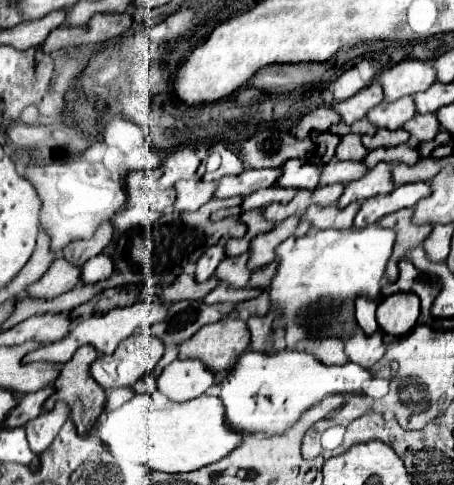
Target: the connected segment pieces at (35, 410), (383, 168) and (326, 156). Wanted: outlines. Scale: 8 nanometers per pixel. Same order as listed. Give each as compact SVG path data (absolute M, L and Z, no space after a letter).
M47 386L39 392L31 392L31 394L25 394L23 400L11 410L11 414L7 416L7 422L5 426L7 428L19 428L19 426L25 426L29 420L37 418L41 414L41 408L43 408L43 402L53 394L53 388Z
M379 162L363 178L349 182L343 196L339 198L339 206L345 208L355 200L367 200L379 194L393 192L395 184L391 184L391 168L393 168L391 162Z
M315 132L315 134L311 134L311 140L315 142L317 150L321 152L321 156L317 156L317 160L327 164L335 156L335 148L339 146L341 138L331 134L331 132Z

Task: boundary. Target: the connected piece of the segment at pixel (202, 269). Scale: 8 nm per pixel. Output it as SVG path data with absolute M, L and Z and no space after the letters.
M223 240L223 242L219 242L217 246L209 248L209 250L199 258L195 278L197 278L199 282L209 280L209 278L213 276L213 272L217 270L217 266L219 266L219 262L221 262L223 258L225 258L225 240Z

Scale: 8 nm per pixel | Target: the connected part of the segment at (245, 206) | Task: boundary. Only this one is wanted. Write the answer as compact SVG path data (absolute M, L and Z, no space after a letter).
M271 186L271 188L263 188L259 192L253 192L251 196L247 196L241 204L241 210L251 210L251 208L265 208L269 204L275 202L289 202L293 196L297 194L297 190L287 190L287 188L279 188L279 186Z

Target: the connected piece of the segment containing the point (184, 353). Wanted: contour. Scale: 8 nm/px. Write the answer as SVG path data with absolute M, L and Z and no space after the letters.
M227 316L207 328L201 328L191 340L179 344L179 358L199 358L213 372L223 372L229 364L245 352L251 334L245 320Z

